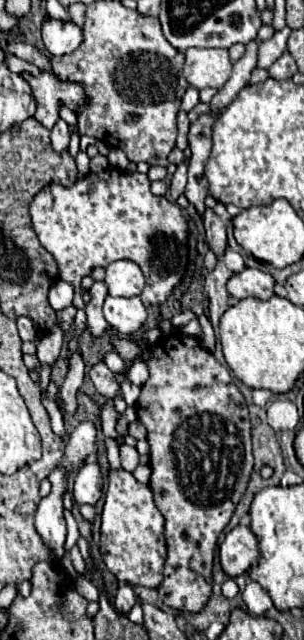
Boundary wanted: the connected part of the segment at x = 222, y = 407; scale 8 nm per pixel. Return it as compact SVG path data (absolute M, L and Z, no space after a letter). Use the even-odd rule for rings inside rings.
M114 329L108 331L108 341L114 345L114 351L128 363L128 367L132 363L136 363L140 357L142 361L146 363L148 371L150 371L150 377L148 381L142 385L142 393L138 397L138 403L136 403L136 413L138 413L138 421L148 429L148 443L150 443L150 467L152 467L152 479L150 479L150 487L154 491L154 501L156 501L156 507L160 509L160 513L164 515L166 519L166 545L168 545L168 557L166 557L166 565L164 565L164 581L160 583L158 587L158 597L172 609L178 609L178 611L188 611L188 613L194 613L194 611L200 611L204 605L206 605L206 599L210 597L210 591L212 591L212 563L214 563L214 551L216 551L216 543L218 543L218 537L220 533L224 531L224 527L228 525L240 497L244 495L244 489L250 481L250 473L252 473L252 467L254 467L254 459L252 459L252 443L250 443L250 417L248 417L248 405L240 393L240 389L236 387L234 379L230 377L228 369L224 365L220 365L212 353L208 353L200 339L198 337L190 337L190 335L184 335L184 333L172 333L172 335L166 335L162 337L160 341L156 341L152 347L148 349L142 349L136 341L132 339L126 339L122 335L118 335Z

